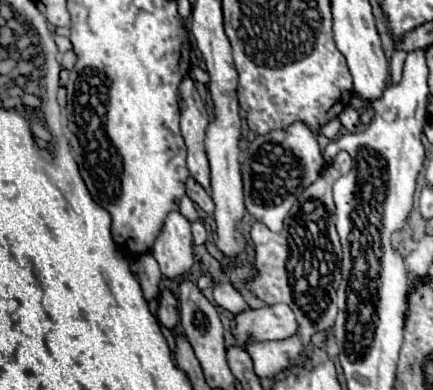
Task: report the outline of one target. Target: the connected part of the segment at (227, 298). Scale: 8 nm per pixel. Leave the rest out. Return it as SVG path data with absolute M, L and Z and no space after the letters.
M227 281L219 283L219 285L215 287L213 295L215 295L215 301L217 301L221 307L225 307L227 311L231 311L233 315L239 313L241 309L247 309L247 303L243 301L241 293L239 293L233 285L229 285Z

